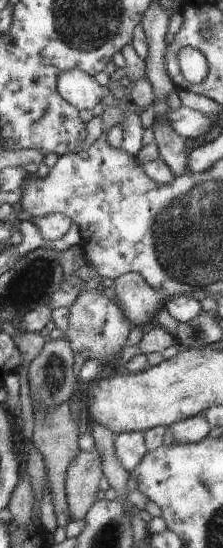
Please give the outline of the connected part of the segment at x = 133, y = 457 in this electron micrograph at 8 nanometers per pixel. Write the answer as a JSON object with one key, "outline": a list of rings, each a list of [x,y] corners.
{"outline":[[[131,431],[114,435],[114,451],[120,465],[128,473],[131,472],[147,454],[145,432]]]}

